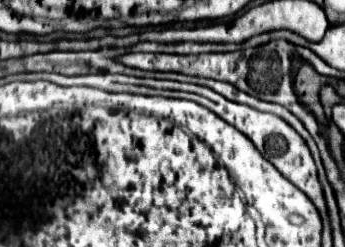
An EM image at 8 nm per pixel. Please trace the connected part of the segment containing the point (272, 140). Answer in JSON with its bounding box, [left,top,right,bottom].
[219,112,329,230]

